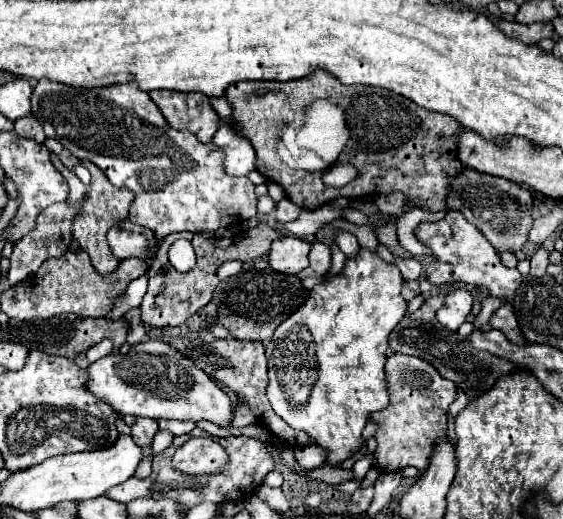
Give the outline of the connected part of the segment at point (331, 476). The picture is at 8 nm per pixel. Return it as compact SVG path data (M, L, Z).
M323 465L319 469L313 469L309 473L311 479L317 479L317 481L323 481L327 485L333 485L333 483L341 483L341 481L349 481L351 479L351 471L347 469L335 469L331 465Z

